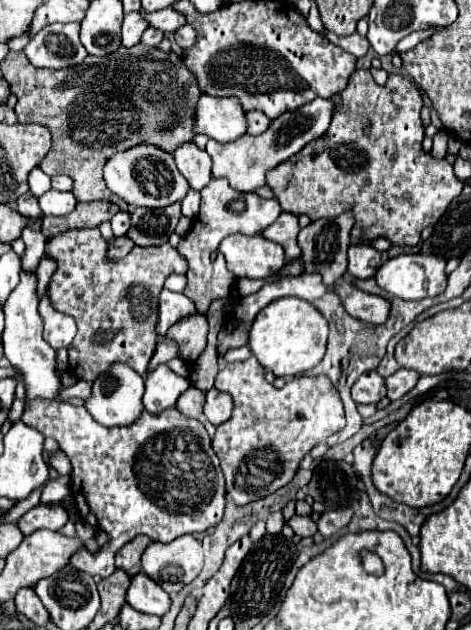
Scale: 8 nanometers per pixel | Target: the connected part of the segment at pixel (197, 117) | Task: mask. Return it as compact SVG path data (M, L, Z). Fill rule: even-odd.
M202 95L194 113L194 131L214 141L234 141L246 131L246 115L232 97Z

